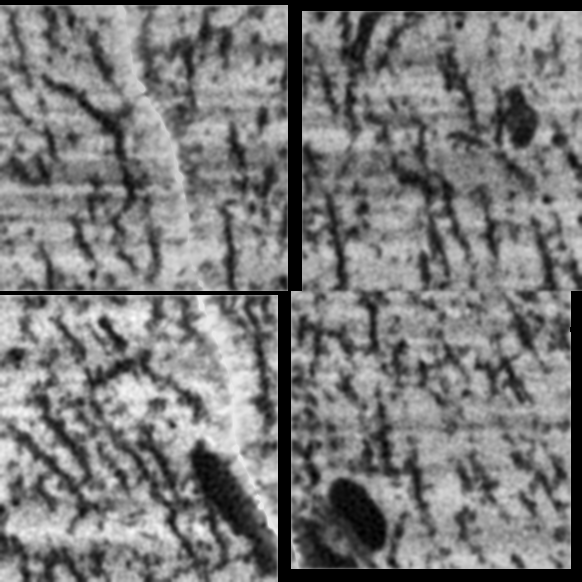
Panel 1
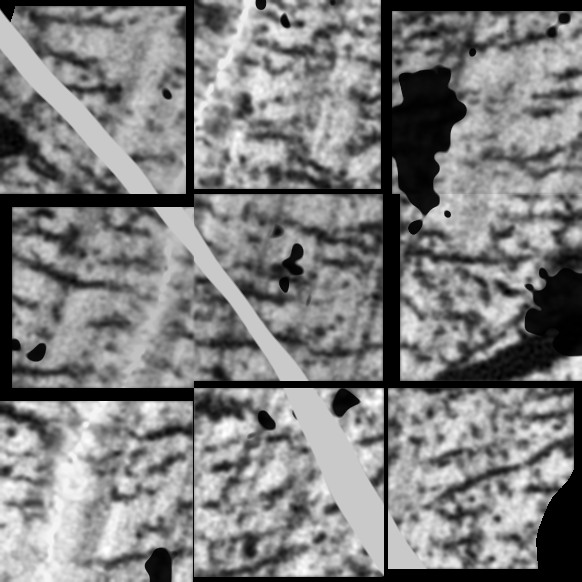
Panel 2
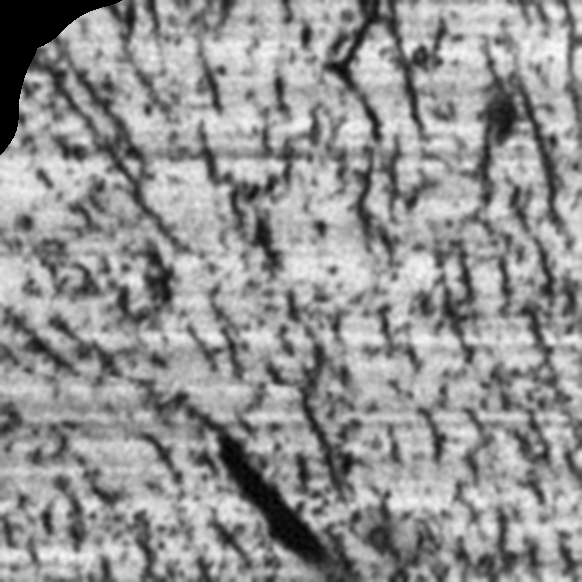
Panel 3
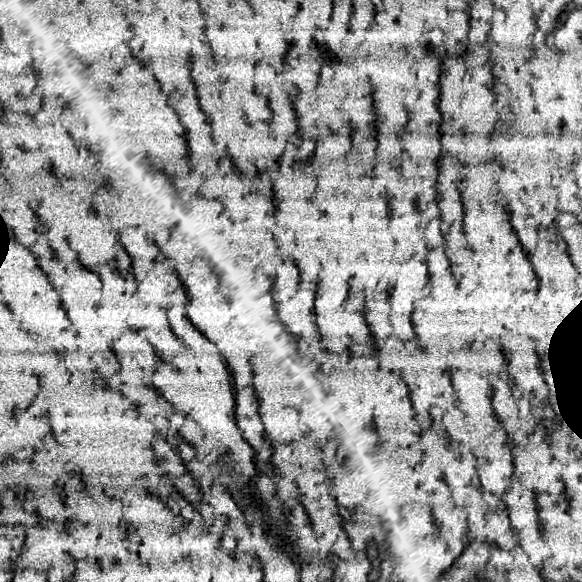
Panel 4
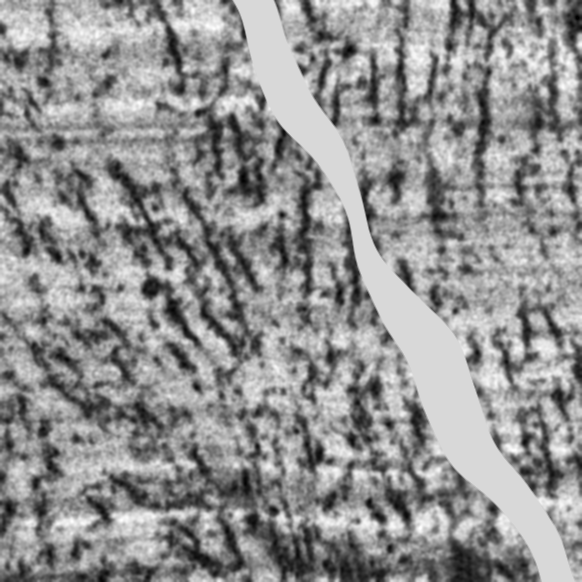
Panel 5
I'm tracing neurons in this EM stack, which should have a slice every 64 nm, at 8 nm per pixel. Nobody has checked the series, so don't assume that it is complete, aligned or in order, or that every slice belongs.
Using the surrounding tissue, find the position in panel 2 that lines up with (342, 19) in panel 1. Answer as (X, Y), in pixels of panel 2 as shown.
(26, 186)

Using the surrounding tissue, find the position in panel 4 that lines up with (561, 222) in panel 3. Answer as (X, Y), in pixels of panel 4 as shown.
(568, 215)

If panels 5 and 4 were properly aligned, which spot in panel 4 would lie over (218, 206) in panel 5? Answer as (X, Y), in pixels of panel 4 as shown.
(232, 187)

